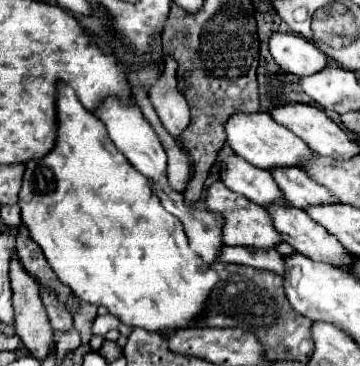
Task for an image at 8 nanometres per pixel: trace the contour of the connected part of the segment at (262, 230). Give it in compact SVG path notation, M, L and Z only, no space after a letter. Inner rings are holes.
M214 182L210 186L206 206L224 216L224 220L226 220L226 224L224 224L224 244L228 244L228 246L250 246L250 248L270 250L270 248L276 248L278 244L282 244L282 236L274 228L270 212L266 208L250 202L248 198L242 198L242 194L232 192L222 182Z

